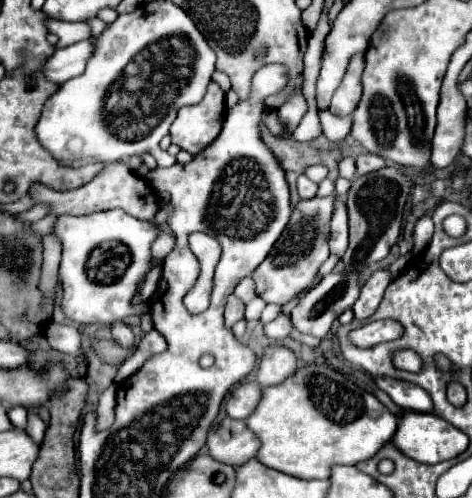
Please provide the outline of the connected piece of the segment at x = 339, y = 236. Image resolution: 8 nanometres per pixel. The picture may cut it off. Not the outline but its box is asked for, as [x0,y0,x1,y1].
[330,197,348,257]

